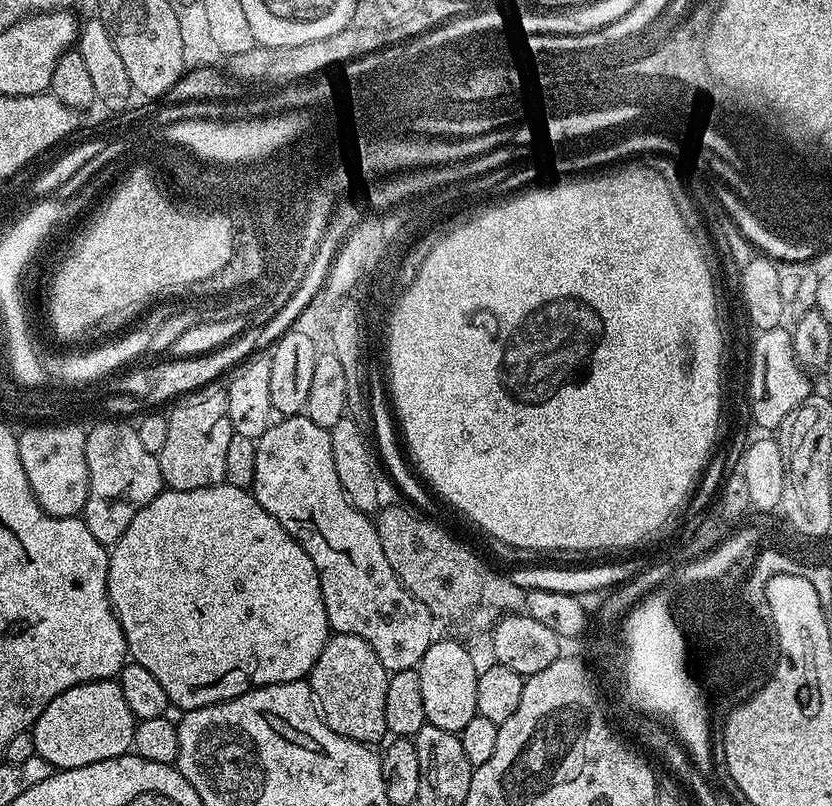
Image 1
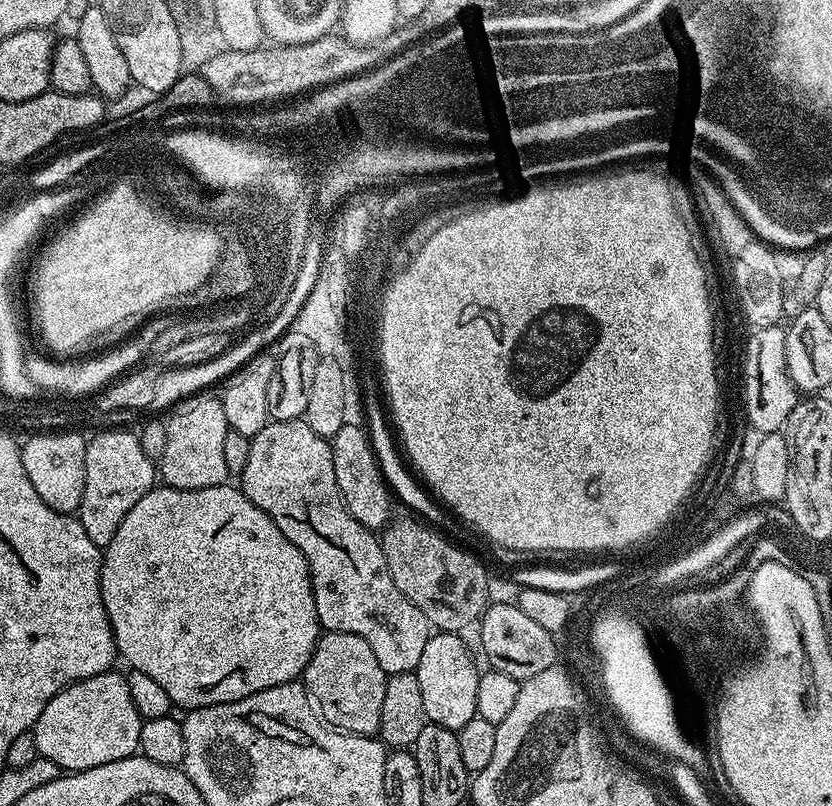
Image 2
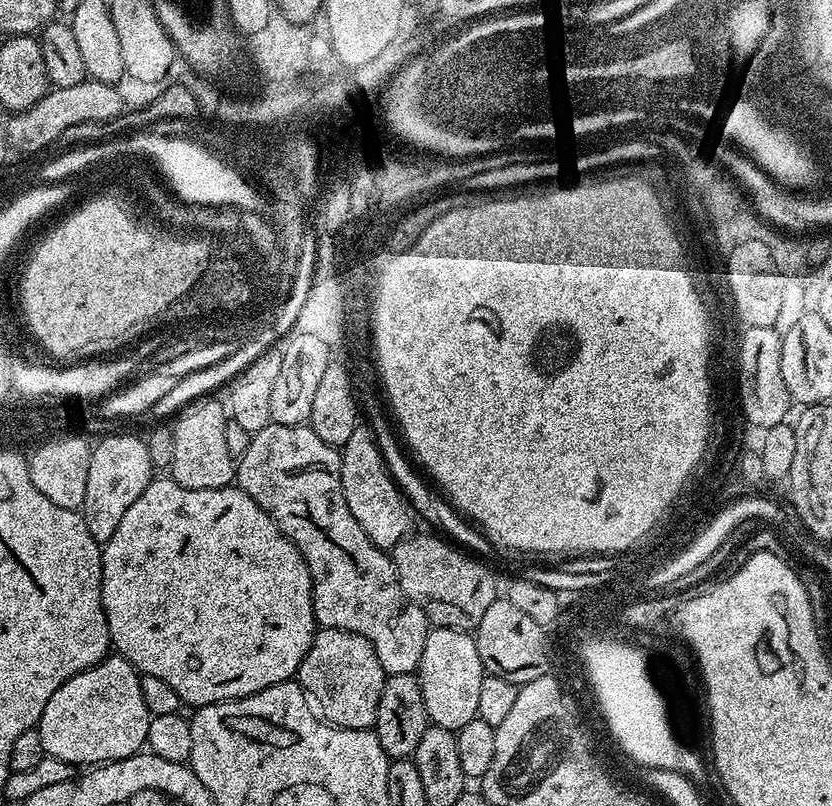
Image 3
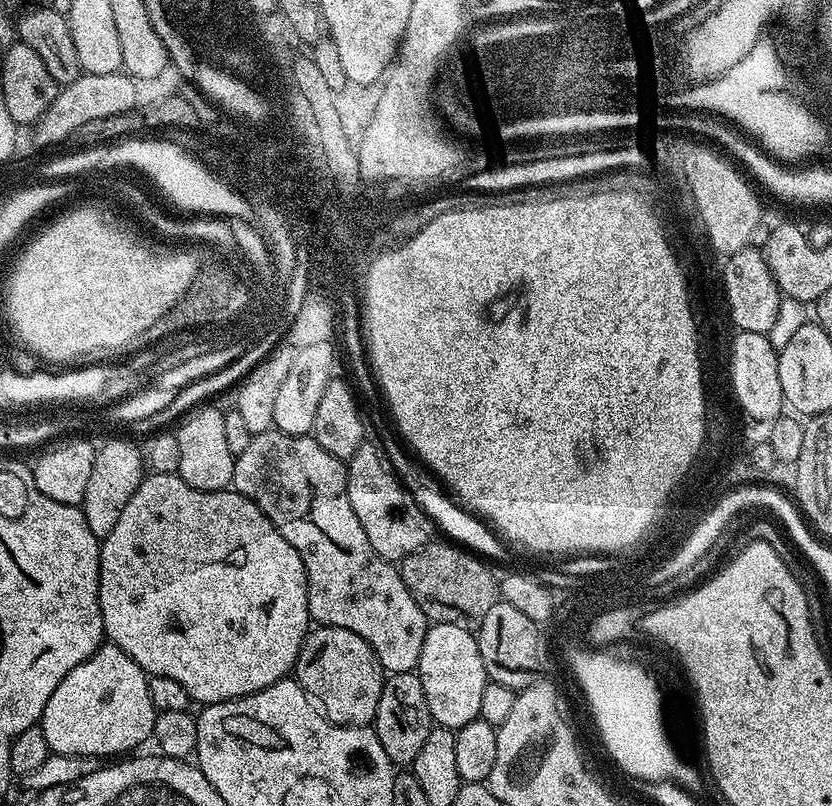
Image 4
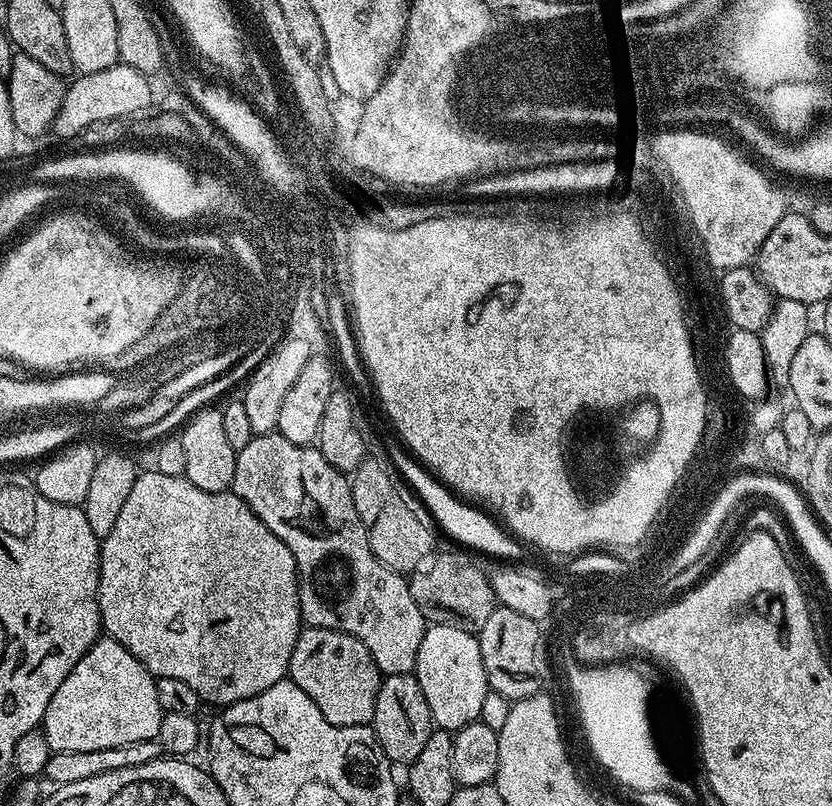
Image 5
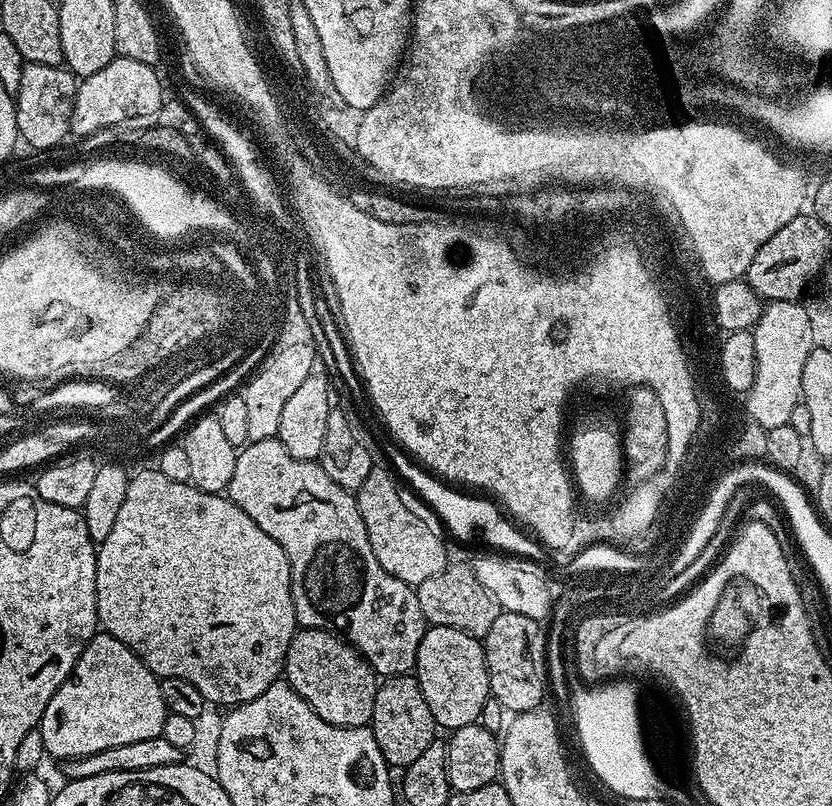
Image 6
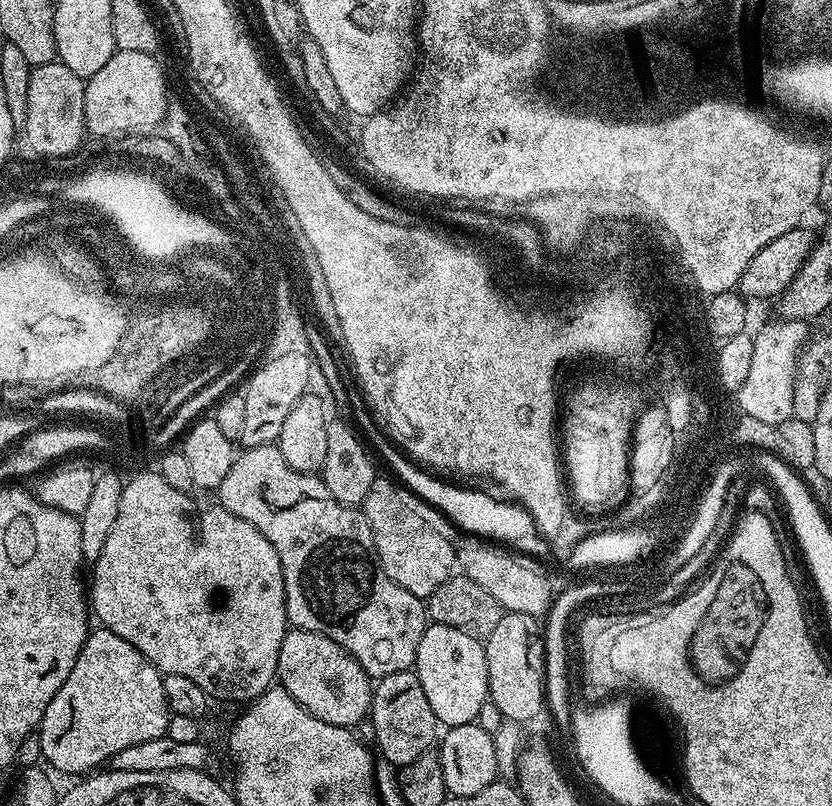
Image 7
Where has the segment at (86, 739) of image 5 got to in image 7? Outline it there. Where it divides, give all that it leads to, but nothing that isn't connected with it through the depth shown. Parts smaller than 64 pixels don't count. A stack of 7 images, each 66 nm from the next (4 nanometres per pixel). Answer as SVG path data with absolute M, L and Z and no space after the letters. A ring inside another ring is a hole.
M97 627L89 631L78 654L78 662L74 662L74 670L70 670L70 678L62 682L62 690L58 690L58 694L50 698L50 706L46 706L46 714L38 729L41 754L49 769L57 768L79 777L107 765L112 756L118 754L118 750L126 750L126 746L150 742L150 738L165 735L169 715L162 673L137 648L130 646L126 638L118 638L118 634L108 628Z

